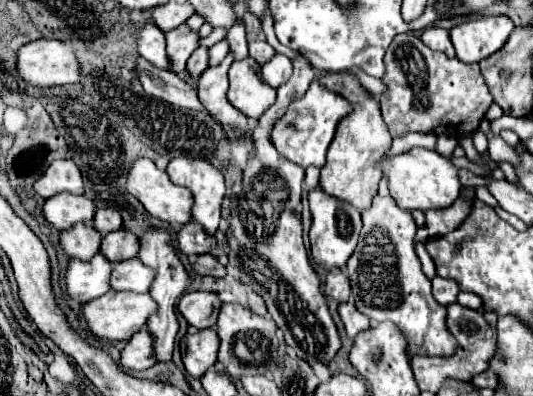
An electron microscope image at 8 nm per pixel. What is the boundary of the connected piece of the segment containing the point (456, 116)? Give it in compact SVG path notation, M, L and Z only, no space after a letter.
M414 33L398 35L394 47L388 47L388 59L384 63L386 77L382 81L388 85L388 93L380 97L380 109L392 137L422 131L462 139L466 133L478 129L492 103L478 63L462 63L456 57L450 59L440 51L432 51Z

